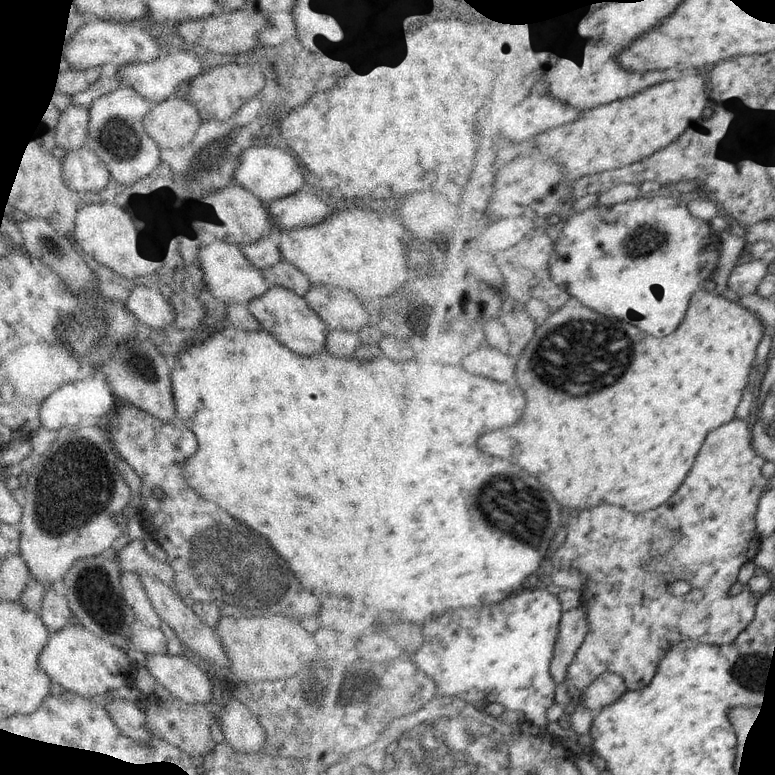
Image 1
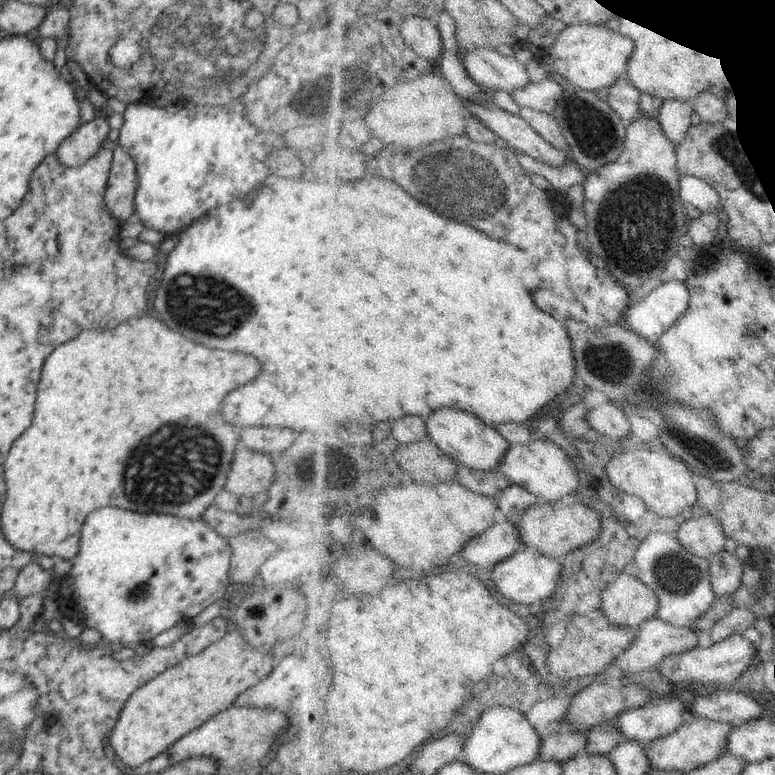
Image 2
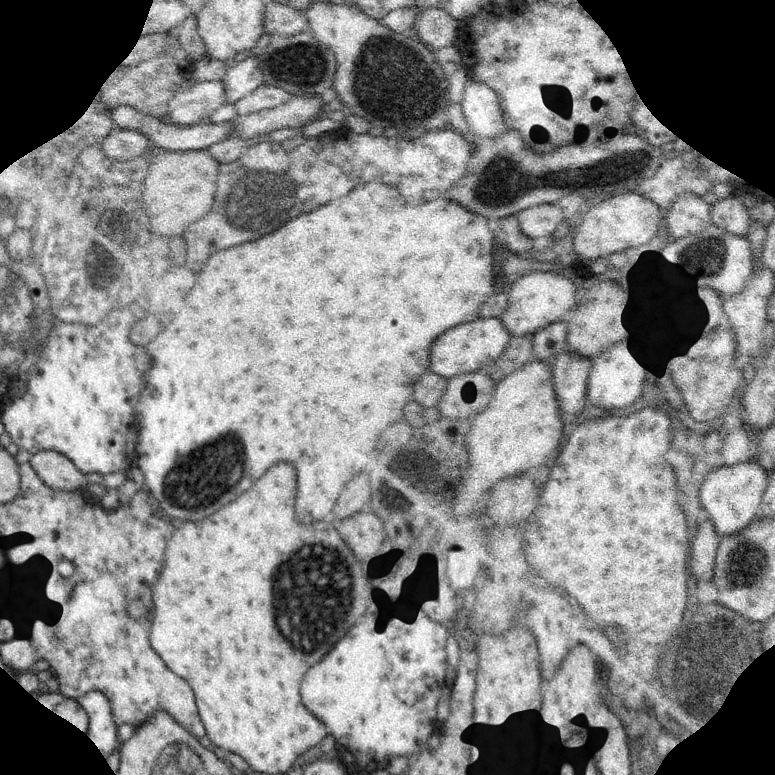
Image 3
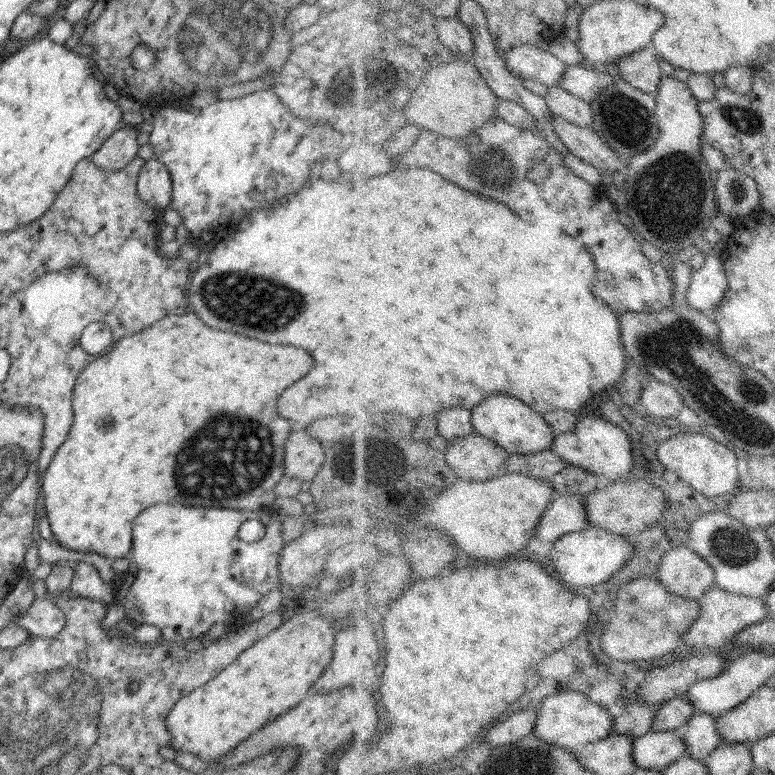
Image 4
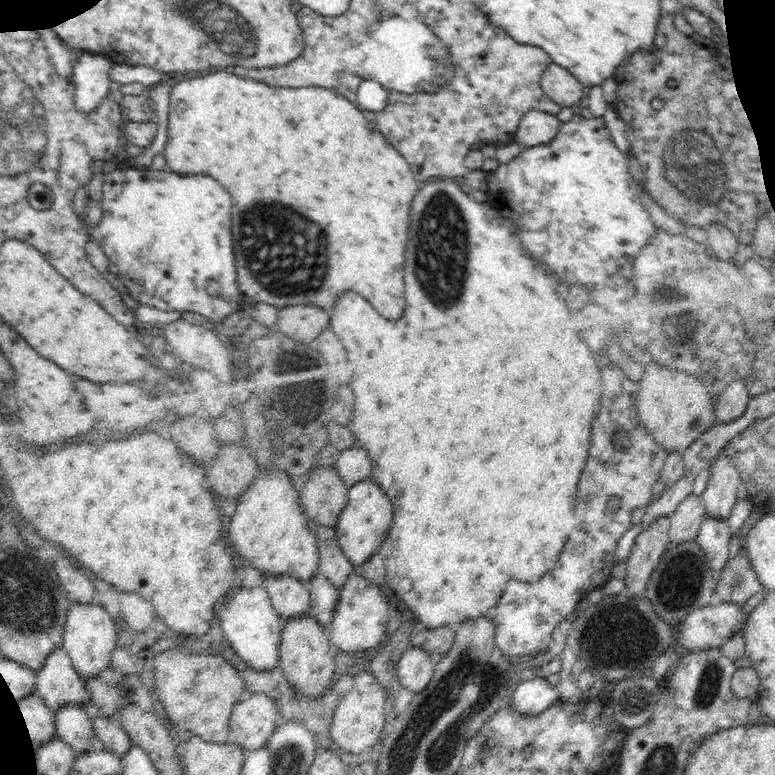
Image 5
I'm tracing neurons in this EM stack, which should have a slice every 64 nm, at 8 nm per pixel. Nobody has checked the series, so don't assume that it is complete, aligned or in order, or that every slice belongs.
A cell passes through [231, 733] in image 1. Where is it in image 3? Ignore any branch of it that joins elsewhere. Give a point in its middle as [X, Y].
[124, 142]

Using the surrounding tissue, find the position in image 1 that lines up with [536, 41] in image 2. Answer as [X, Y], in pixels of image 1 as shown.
[128, 691]

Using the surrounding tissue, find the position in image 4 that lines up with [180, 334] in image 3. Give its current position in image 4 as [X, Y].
[336, 194]

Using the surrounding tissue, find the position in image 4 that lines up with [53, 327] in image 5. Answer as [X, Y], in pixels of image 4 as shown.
[266, 695]

